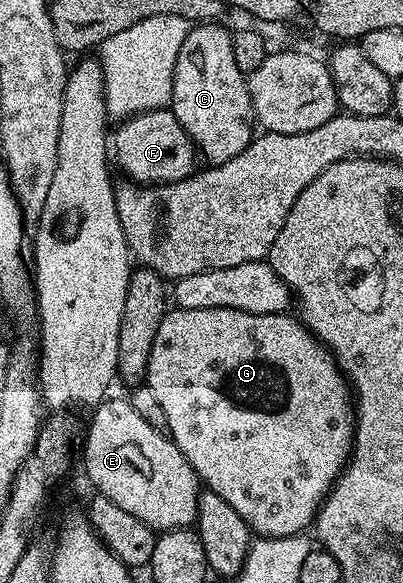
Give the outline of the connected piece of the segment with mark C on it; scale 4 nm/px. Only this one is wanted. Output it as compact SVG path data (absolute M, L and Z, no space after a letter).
M199 23L186 30L175 64L169 108L181 123L181 127L185 127L185 131L191 136L196 150L211 160L208 162L220 165L241 155L241 151L249 147L249 143L253 140L253 132L251 133L253 114L247 79L237 67L237 59L233 59L231 33L223 30L219 23Z

